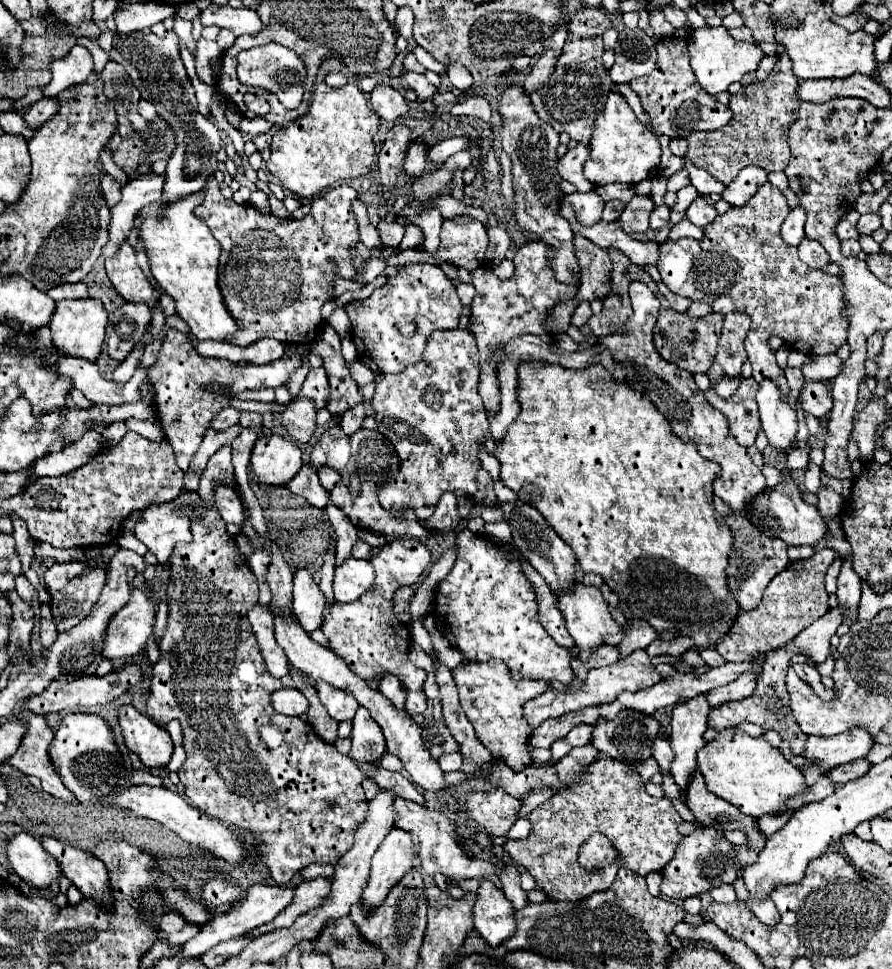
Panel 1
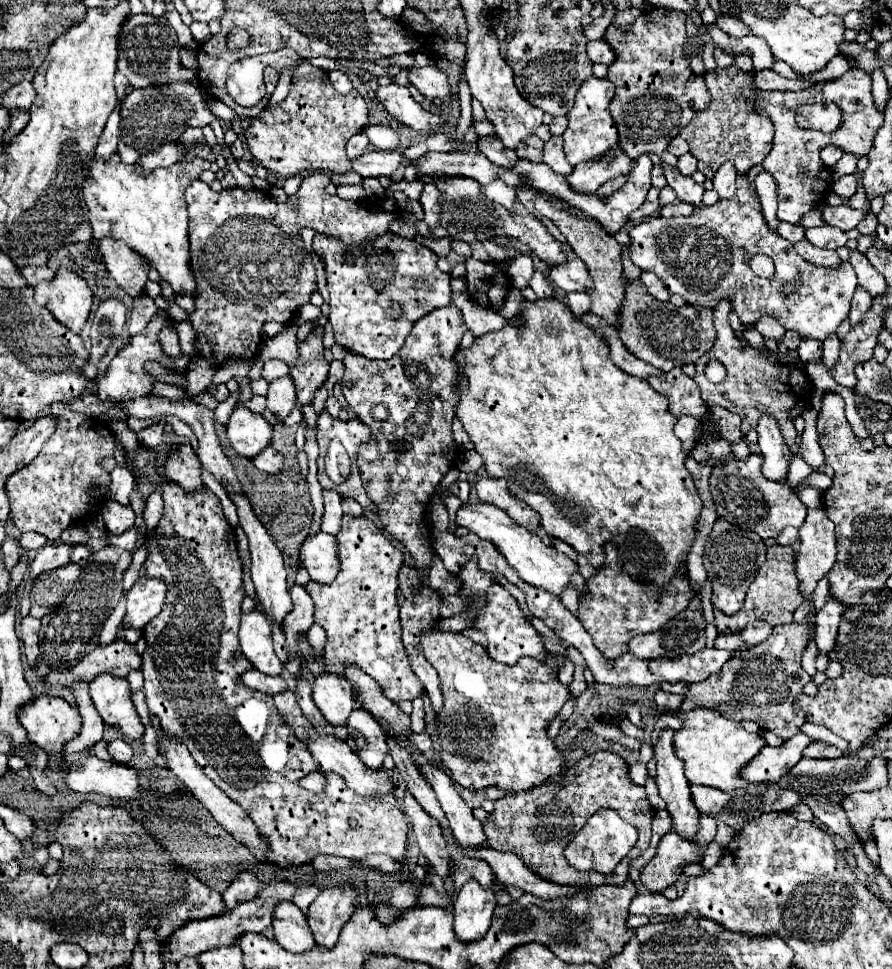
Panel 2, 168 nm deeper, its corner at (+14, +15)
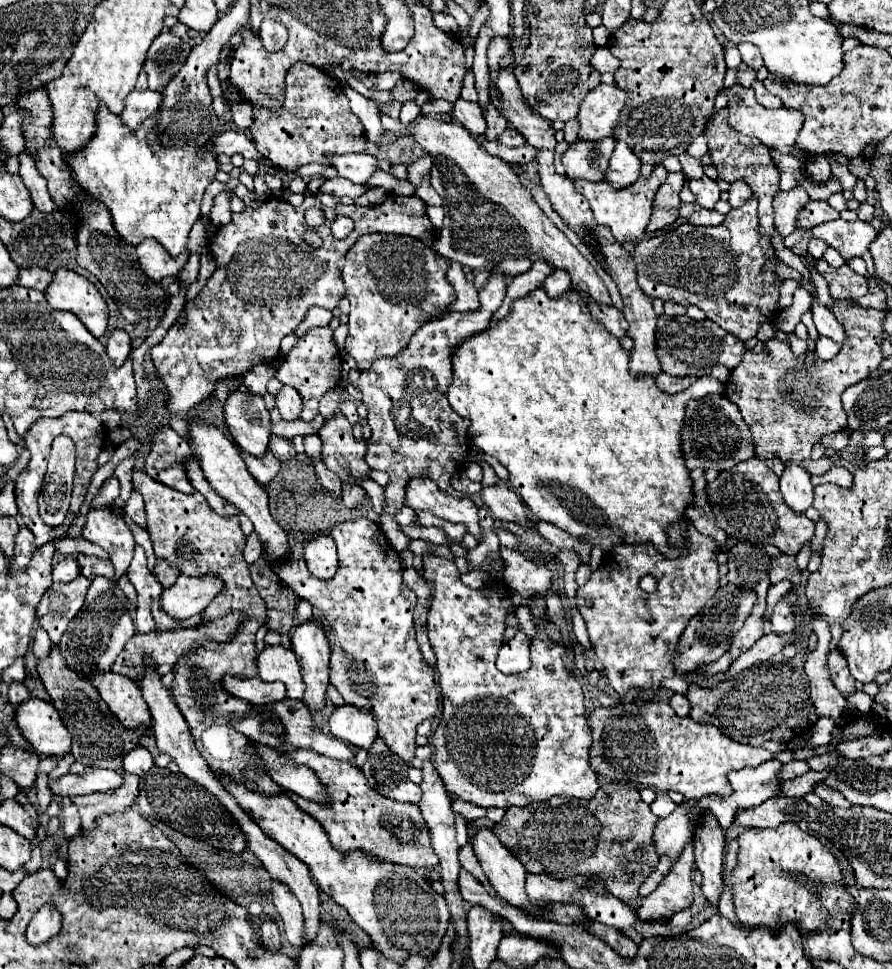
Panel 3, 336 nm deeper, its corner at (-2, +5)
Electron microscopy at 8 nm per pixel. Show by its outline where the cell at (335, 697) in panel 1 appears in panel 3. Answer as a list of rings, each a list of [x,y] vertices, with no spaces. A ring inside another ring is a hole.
[[[342,704],[334,708],[330,716],[330,732],[334,738],[364,750],[368,750],[372,742],[378,738],[378,730],[372,714],[350,704]]]

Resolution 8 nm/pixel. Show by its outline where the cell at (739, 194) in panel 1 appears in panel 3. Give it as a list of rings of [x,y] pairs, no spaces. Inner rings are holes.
[[[734,180],[730,184],[730,190],[728,192],[730,192],[728,202],[730,202],[732,208],[740,208],[752,196],[752,190],[750,190],[750,186],[744,180]]]

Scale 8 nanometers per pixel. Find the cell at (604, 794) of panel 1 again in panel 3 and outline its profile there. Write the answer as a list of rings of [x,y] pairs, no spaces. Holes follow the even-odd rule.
[[[608,782],[600,786],[590,800],[554,796],[546,802],[510,806],[502,822],[494,826],[494,834],[512,854],[516,854],[528,872],[548,874],[556,880],[574,878],[578,874],[588,878],[594,876],[610,894],[622,902],[630,902],[638,898],[644,878],[658,864],[660,856],[652,840],[658,820],[660,818],[642,802],[634,786],[626,782]],[[637,848],[646,852],[644,878],[626,878],[623,866],[634,859]]]

